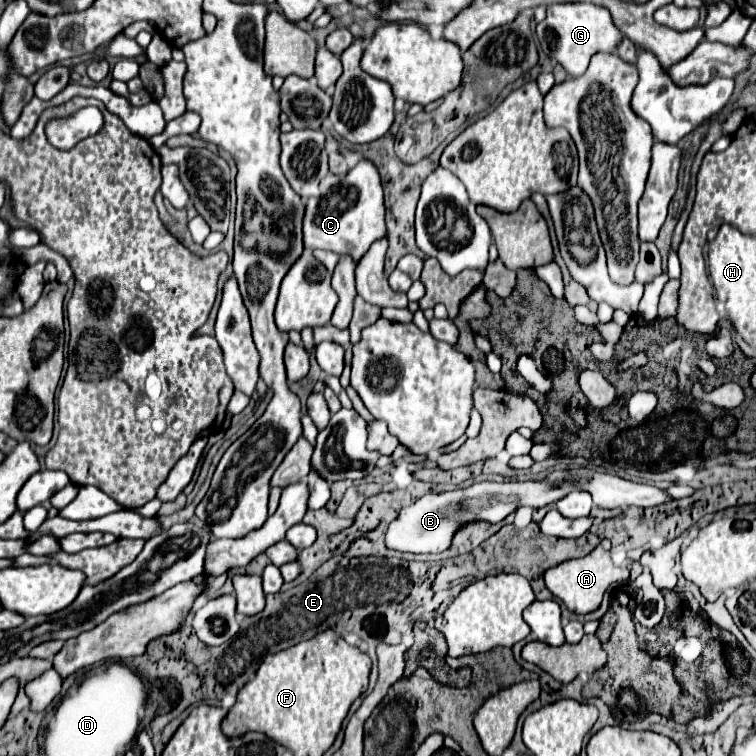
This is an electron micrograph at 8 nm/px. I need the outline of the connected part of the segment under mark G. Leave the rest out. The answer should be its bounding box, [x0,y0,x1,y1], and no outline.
[536,2,624,78]

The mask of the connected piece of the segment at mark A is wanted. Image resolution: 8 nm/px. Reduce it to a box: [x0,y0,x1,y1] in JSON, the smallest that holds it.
[544,540,630,614]

